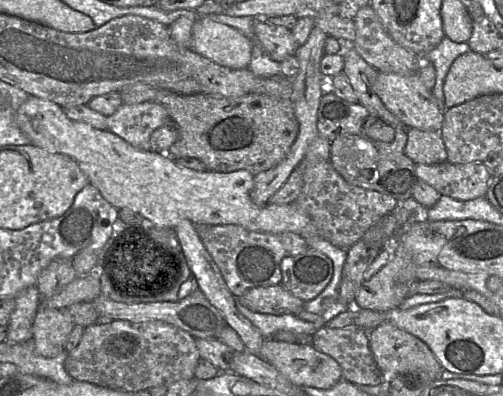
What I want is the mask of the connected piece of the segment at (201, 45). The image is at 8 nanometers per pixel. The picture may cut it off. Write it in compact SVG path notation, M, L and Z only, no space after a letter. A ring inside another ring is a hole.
M201 16L195 20L190 50L230 69L246 69L253 43L237 29Z

